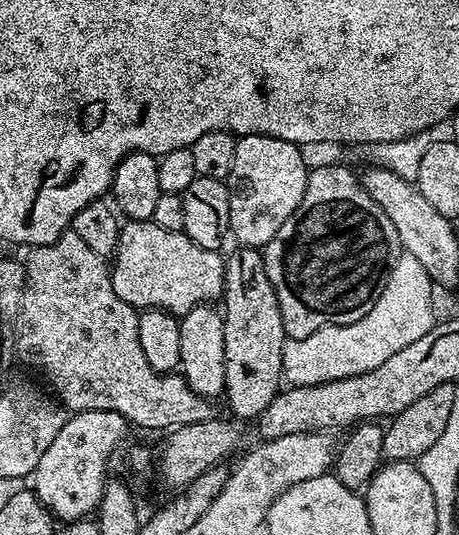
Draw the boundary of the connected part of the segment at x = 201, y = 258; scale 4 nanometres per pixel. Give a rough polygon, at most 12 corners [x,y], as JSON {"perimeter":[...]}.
{"perimeter":[[121,223],[115,293],[180,317],[225,289],[221,251]]}

